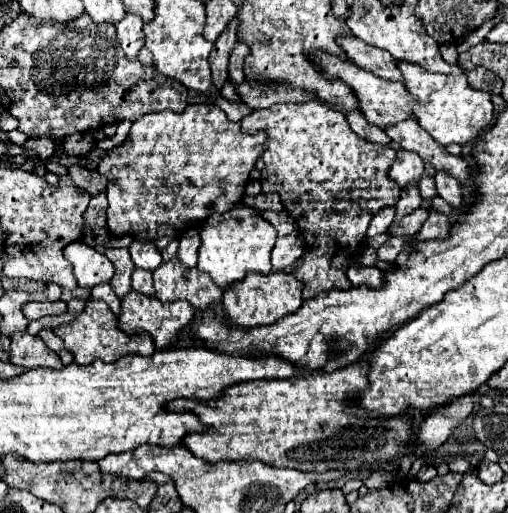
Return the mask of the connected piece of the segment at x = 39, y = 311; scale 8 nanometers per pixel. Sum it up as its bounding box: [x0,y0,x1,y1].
[23,300,67,322]

